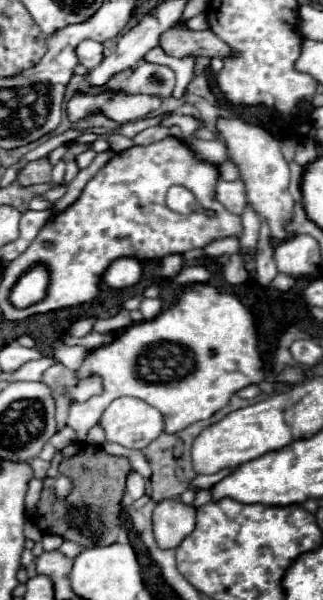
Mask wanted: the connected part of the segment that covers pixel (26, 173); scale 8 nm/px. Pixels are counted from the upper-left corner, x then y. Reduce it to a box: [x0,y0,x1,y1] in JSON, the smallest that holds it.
[17,157,51,187]

